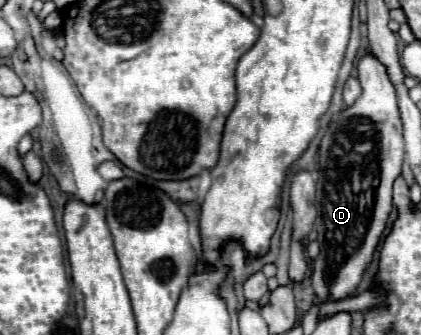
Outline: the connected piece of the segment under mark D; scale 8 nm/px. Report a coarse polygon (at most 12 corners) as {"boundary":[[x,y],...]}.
{"boundary":[[369,52],[363,88],[319,146],[321,304],[357,292],[405,160],[397,90]]}

